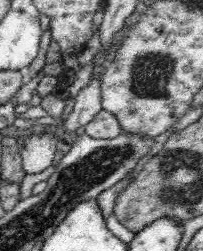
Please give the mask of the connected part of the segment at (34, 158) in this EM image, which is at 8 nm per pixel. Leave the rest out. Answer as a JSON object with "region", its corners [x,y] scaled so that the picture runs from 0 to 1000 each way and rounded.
{"region":[[[123,534],[113,566],[108,629],[128,693],[197,693],[261,657],[281,562],[256,542]]]}

